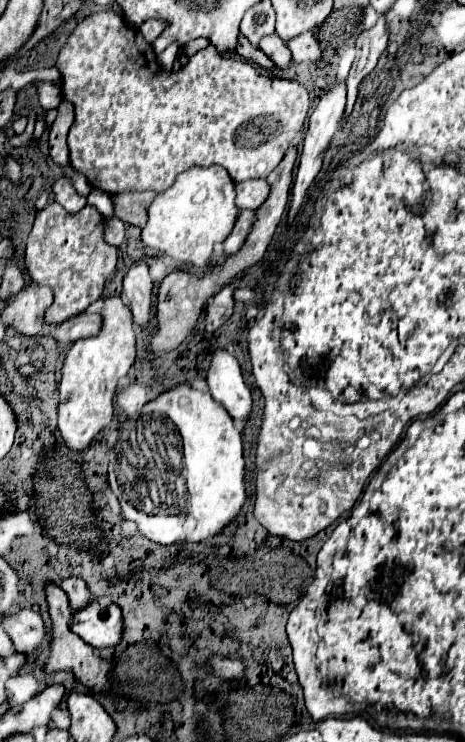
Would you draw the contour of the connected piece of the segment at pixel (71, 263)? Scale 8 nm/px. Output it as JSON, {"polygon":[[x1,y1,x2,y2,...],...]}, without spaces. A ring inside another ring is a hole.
{"polygon":[[53,201,37,213,23,263,33,283,49,287,55,293,55,301,45,311,45,321,49,325,65,323,71,317,81,315,103,295,107,279,115,275,117,247,105,241,103,221,105,217,91,205,85,205,77,213,67,213,57,201]]}

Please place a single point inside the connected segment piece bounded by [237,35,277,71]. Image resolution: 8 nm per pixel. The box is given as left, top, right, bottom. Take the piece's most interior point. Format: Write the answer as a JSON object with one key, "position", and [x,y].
{"position":[244,49]}

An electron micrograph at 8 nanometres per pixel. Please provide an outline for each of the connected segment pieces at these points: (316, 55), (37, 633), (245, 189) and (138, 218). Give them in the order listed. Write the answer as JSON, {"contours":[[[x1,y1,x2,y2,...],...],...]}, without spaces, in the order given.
{"contours":[[[305,33,301,37,295,37,293,41,287,43,287,47,291,49,295,63,315,63,323,57,319,39,313,33]],[[21,609,13,615,5,615,1,619,1,625,13,639,15,649,23,655,35,653,41,643,49,641,49,631,41,615,35,613,33,609]],[[251,179,237,183,237,207,259,209,265,197,269,197,269,183,265,179]],[[127,191,121,195,115,195,115,215,131,225,141,227,147,221,147,207,149,201,153,201,155,193,151,191]]]}

